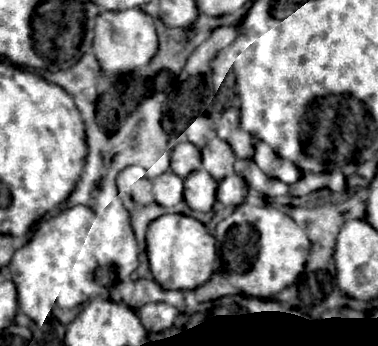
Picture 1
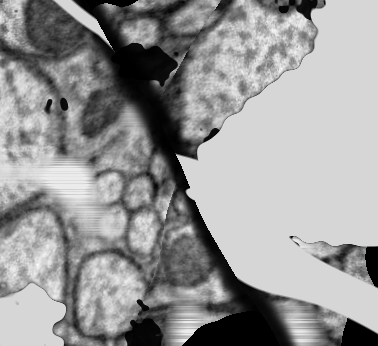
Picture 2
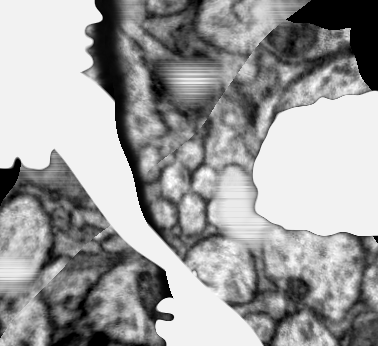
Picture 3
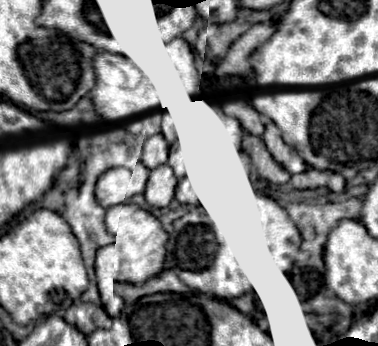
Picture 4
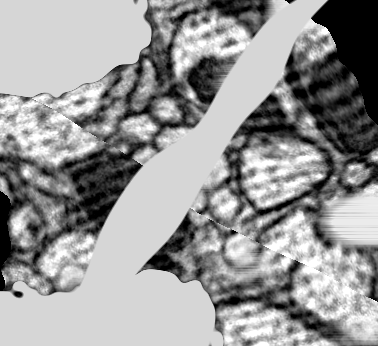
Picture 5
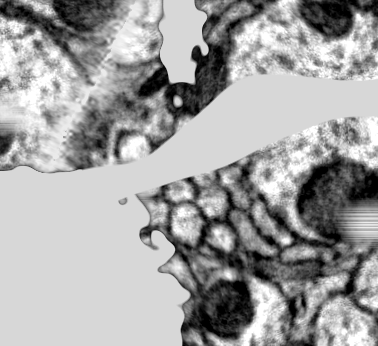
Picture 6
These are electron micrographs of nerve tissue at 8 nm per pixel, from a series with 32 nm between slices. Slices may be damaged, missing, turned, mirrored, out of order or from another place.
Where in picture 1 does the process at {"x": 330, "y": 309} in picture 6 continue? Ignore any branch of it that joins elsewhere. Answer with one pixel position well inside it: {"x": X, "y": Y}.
{"x": 367, "y": 263}

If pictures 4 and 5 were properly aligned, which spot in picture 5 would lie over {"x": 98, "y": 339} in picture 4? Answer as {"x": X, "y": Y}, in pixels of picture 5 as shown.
{"x": 350, "y": 180}

